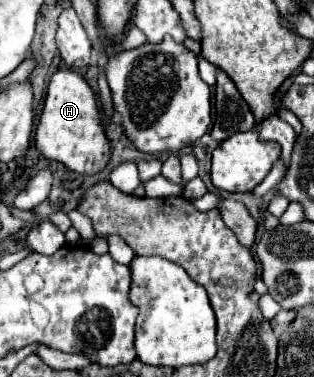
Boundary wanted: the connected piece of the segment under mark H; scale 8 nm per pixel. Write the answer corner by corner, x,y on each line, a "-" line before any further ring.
57,70
51,76
45,106
35,130
35,148
47,160
61,162
77,174
95,176
105,170
109,162
109,140
101,126
101,114
97,110
93,90
75,70

